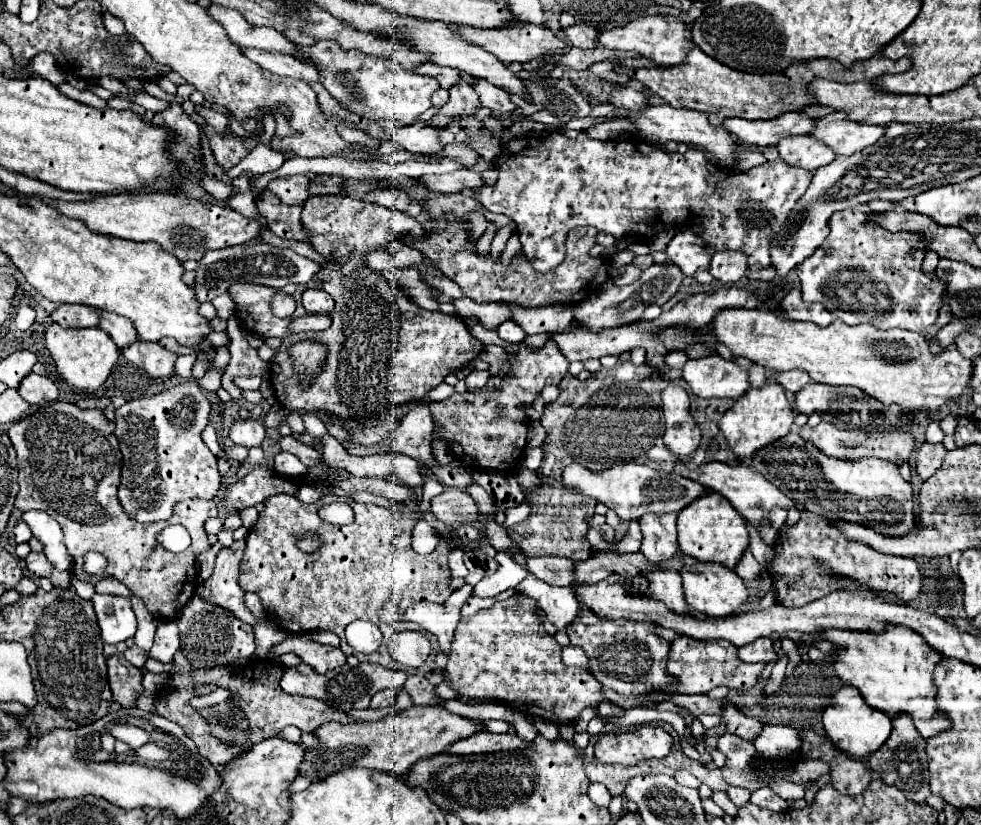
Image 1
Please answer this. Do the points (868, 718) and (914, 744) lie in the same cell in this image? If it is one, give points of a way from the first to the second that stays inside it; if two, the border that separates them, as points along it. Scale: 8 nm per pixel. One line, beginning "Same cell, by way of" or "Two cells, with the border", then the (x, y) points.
Two cells, with the border (867, 759), (884, 745), (888, 737), (890, 737), (893, 729), (891, 718)

